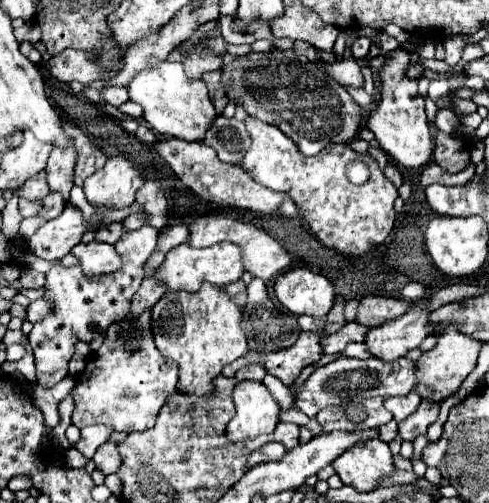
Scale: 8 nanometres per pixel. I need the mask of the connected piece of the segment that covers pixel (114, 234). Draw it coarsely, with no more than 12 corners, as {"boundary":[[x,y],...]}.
{"boundary":[[122,223],[100,229],[94,239],[114,245],[122,237]]}

